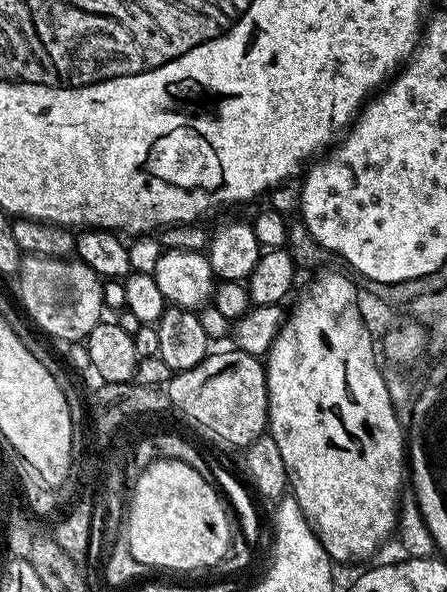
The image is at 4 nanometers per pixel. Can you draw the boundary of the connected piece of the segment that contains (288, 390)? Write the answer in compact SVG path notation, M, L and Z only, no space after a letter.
M334 268L326 269L309 286L309 294L305 294L293 306L293 311L288 311L287 317L281 323L281 330L275 336L269 353L264 359L265 379L269 393L269 425L268 433L279 444L279 452L283 455L283 464L289 473L288 489L291 497L299 504L303 516L309 522L310 530L314 530L317 539L334 563L361 562L369 558L389 537L394 537L399 526L399 503L403 497L401 481L407 478L407 434L401 431L401 422L397 419L398 407L393 405L389 389L385 383L386 375L381 374L377 367L379 354L373 351L373 338L365 327L365 318L361 315L361 306L357 303L357 286L345 274L340 274Z

